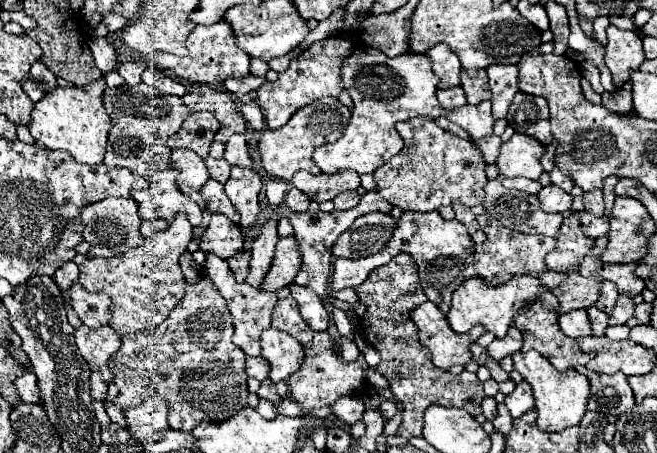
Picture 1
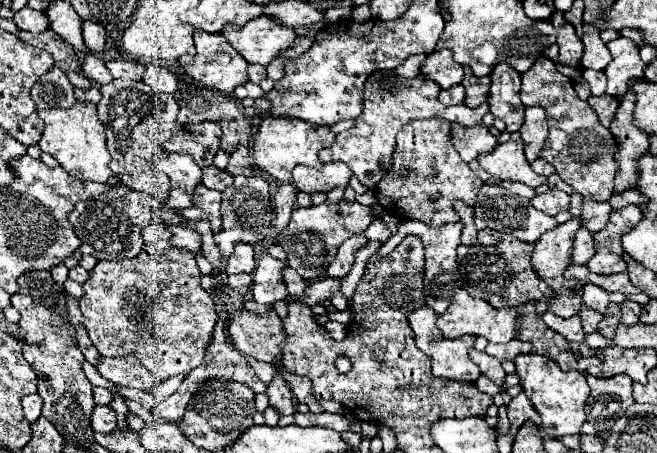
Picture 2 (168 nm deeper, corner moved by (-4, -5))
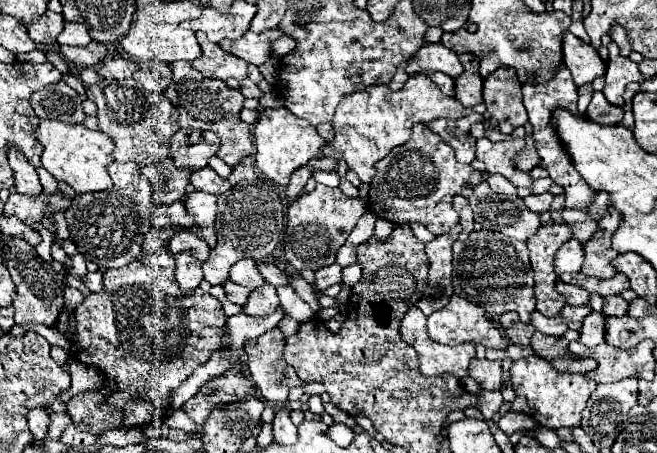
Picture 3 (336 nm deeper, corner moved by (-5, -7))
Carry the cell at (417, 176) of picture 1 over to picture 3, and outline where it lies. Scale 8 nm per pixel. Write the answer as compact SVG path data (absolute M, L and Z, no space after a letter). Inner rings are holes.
M427 124L413 126L413 136L401 146L395 146L383 160L377 162L377 174L371 182L367 208L379 218L393 224L421 222L435 236L449 232L457 222L459 214L453 210L453 196L469 198L473 188L483 182L479 170L471 164L461 164L453 148L449 148Z

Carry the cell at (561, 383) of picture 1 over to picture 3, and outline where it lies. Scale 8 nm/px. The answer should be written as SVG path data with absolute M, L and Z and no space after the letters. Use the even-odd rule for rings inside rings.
M529 356L515 360L511 364L511 384L519 396L525 396L531 408L531 416L549 430L559 430L563 426L575 428L581 424L581 412L595 390L595 382L585 374L569 374L557 372L547 360L539 356Z

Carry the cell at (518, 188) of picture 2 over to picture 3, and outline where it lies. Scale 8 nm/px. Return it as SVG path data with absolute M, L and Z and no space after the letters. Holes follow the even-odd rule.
M489 176L487 184L491 186L493 192L505 194L505 196L517 196L517 188L505 178L505 176Z

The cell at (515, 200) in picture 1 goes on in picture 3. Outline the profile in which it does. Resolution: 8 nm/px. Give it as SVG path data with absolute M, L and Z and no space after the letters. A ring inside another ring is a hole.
M481 182L471 198L471 210L475 214L475 222L481 224L483 230L501 232L505 236L527 240L529 236L541 230L541 214L529 210L523 198L501 198L493 194L487 182Z

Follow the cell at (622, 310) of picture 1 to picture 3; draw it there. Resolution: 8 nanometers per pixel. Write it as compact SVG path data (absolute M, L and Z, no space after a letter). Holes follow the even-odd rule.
M591 312L583 320L579 342L585 346L597 346L597 344L605 342L605 318L607 316L603 312Z

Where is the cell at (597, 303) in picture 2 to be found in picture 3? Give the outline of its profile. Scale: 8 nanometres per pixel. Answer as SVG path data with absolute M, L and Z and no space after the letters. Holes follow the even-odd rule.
M557 280L557 290L559 290L561 294L565 294L567 304L573 304L573 306L583 306L583 304L589 304L591 292L589 292L589 290L585 290L585 288L571 286L571 284L563 284L561 280Z

